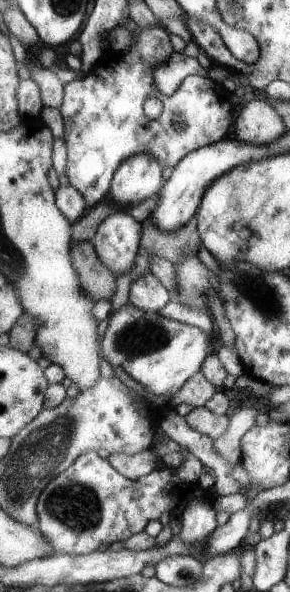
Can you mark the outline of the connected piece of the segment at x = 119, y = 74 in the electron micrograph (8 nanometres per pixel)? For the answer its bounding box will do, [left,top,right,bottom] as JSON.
[59,17,233,208]

